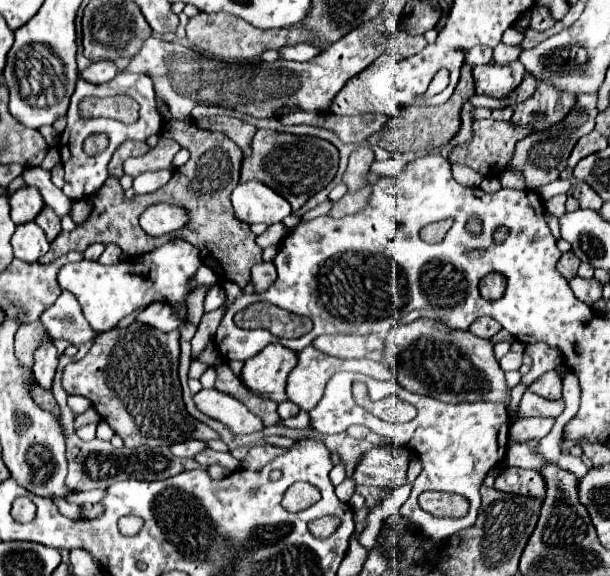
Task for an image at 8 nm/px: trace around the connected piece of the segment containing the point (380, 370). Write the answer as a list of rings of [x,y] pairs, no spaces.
[[[305,347],[301,353],[299,353],[299,363],[297,367],[289,373],[289,379],[287,379],[287,397],[289,401],[293,401],[299,409],[303,411],[311,411],[319,399],[323,397],[323,389],[325,389],[325,383],[327,379],[337,373],[337,371],[355,371],[355,373],[365,373],[373,379],[381,379],[381,381],[395,381],[395,373],[383,365],[383,363],[377,363],[377,361],[369,361],[369,359],[335,359],[335,357],[329,357],[321,351],[317,351],[315,347]]]

